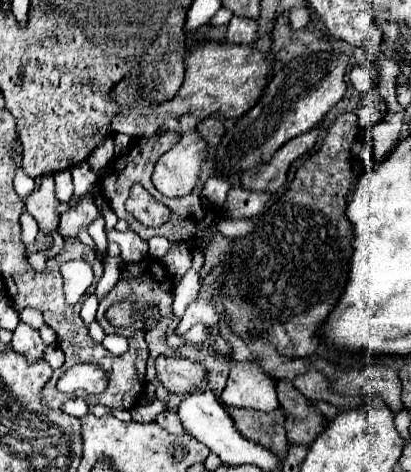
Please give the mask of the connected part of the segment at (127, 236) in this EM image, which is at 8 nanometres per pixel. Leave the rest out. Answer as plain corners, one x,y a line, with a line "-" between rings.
109,231
107,233
109,241
115,241
119,245
123,261
125,263
135,263
135,261
141,261
149,255
149,247
147,247
147,241
141,241
139,235
133,235
133,231
125,231
125,233
119,233
119,231

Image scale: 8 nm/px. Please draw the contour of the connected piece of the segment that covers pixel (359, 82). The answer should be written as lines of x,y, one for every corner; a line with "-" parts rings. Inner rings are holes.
351,67
349,73
349,83
359,91
359,93
365,93
371,89
371,73
365,69
365,67

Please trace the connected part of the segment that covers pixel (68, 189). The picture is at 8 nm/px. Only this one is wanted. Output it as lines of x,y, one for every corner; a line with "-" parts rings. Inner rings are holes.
59,171
55,177
55,195
61,203
67,203
73,195
73,179
71,179
71,171

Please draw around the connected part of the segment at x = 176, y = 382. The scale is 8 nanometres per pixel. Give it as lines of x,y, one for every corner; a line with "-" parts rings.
157,359
157,377
171,393
191,393
203,379
205,371
201,365
183,359

